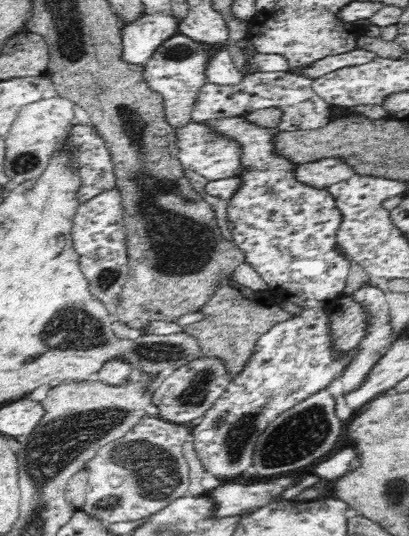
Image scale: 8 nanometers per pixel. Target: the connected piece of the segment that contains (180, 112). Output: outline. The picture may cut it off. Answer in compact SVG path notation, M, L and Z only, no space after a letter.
M180 33L161 43L143 70L148 87L163 97L165 120L174 127L184 127L192 121L192 109L202 85L208 82L204 70L212 57L212 46Z

